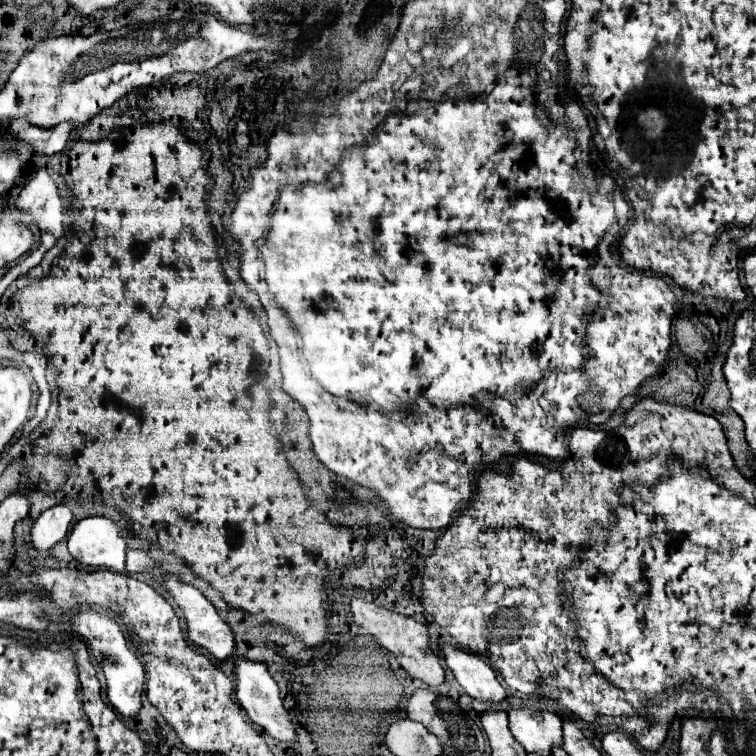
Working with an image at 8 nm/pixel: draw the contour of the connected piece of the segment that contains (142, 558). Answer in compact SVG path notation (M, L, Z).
M128 550L126 552L126 572L138 574L138 572L154 572L158 564L144 552L144 550Z

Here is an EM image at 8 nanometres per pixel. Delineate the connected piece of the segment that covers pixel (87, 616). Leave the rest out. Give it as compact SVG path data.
M94 608L88 610L80 610L72 616L72 624L74 624L74 632L80 634L84 638L84 642L88 644L92 658L96 660L96 664L102 668L104 678L106 678L106 696L110 700L110 704L116 708L116 712L120 712L122 716L136 716L140 710L140 696L144 692L144 668L138 662L138 658L134 656L134 652L128 648L128 640L122 634L116 618L98 612Z

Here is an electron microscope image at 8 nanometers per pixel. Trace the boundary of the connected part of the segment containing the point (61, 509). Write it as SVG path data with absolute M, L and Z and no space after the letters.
M58 504L40 514L32 528L32 544L36 550L48 550L68 534L72 512L68 504Z

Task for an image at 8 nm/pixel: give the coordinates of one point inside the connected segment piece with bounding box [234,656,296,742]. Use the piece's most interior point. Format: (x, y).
(256, 691)

